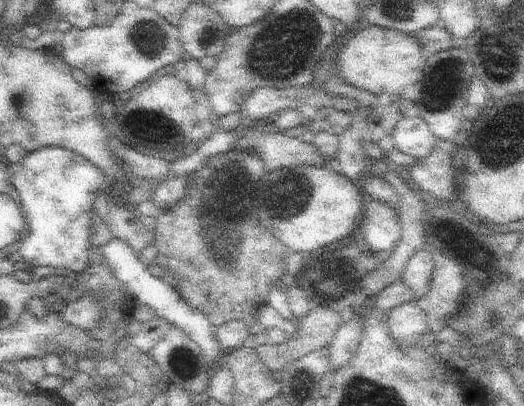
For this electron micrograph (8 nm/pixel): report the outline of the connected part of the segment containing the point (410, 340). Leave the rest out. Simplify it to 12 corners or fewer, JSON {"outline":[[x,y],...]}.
{"outline":[[416,303],[388,311],[388,333],[402,347],[428,339],[428,319]]}

